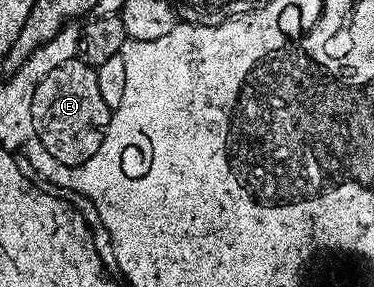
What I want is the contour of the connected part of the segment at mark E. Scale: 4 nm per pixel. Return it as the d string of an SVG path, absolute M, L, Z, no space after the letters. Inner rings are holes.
M79 58L62 62L62 66L57 66L50 74L46 74L46 78L42 78L42 82L38 82L38 86L30 93L30 111L34 134L39 138L40 144L46 146L57 163L68 170L87 165L88 160L94 158L98 146L102 146L113 113L113 109L108 108L102 98L96 68Z

